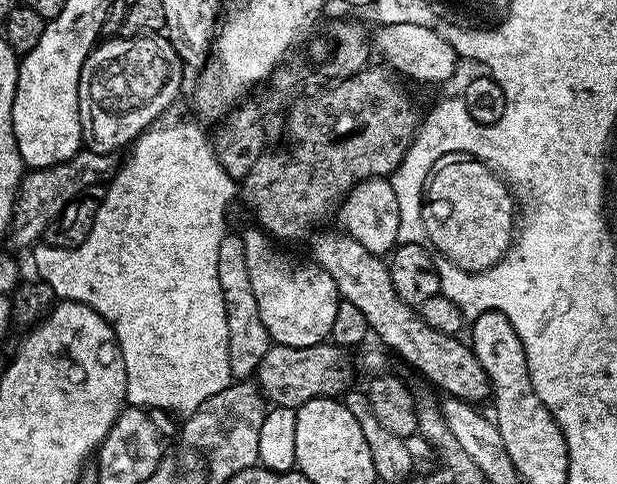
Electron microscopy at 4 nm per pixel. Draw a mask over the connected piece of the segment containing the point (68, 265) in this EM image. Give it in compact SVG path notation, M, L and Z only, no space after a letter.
M161 123L159 126L148 128L140 136L136 137L134 143L131 145L130 151L127 153L127 155L129 154L128 161L126 161L125 164L123 161L123 163L119 165L118 171L111 177L111 180L113 179L112 185L110 185L105 192L102 192L102 199L98 206L98 214L94 218L94 226L90 226L90 234L86 238L86 242L82 242L82 246L78 246L77 248L55 248L54 246L40 242L31 249L30 255L32 255L32 264L36 267L35 275L42 282L46 282L46 286L50 286L50 290L54 290L54 294L57 298L60 300L73 300L79 304L90 306L94 310L98 310L98 314L102 314L102 318L106 318L106 322L110 322L110 326L118 338L118 346L122 346L122 358L126 362L126 382L128 383L127 403L129 405L145 410L157 410L156 408L161 408L164 412L184 412L183 414L190 414L195 408L202 406L202 402L206 402L206 398L214 398L214 394L226 390L228 385L233 383L234 380L232 371L230 370L230 354L228 353L226 306L222 302L222 290L218 286L218 246L222 244L222 238L226 234L227 228L224 227L228 224L228 203L230 203L232 199L234 201L237 199L238 184L237 181L230 178L230 174L226 174L226 170L222 170L222 166L216 157L216 150L213 141L210 139L209 133L207 136L207 134L196 124L163 124L164 123Z

